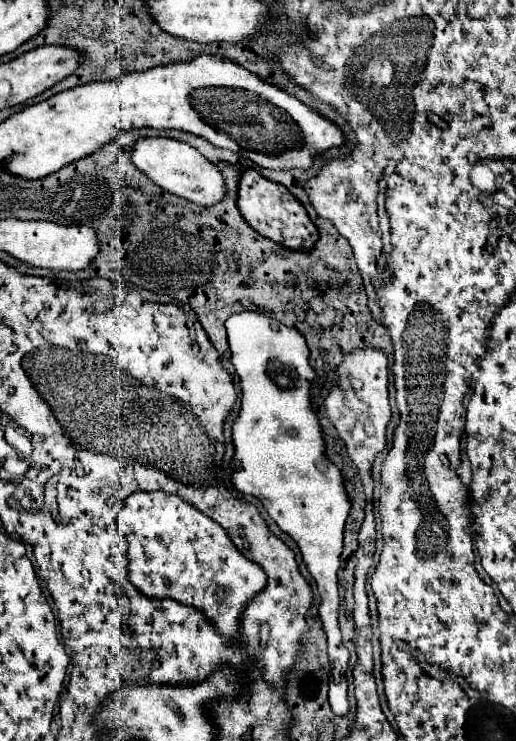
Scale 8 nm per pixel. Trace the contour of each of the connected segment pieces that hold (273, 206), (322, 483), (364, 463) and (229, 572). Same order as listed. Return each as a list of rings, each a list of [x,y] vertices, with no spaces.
[[[246,170],[246,174],[242,174],[242,182],[240,182],[240,190],[238,190],[238,208],[242,210],[242,216],[246,218],[246,222],[258,234],[262,234],[286,248],[310,252],[320,238],[318,228],[312,224],[304,206],[298,202],[298,198],[288,188],[284,188],[282,184],[276,184],[272,180],[266,180],[256,170]]]
[[[240,312],[226,320],[228,330],[228,344],[230,344],[230,360],[240,376],[242,386],[242,404],[238,420],[234,422],[234,472],[232,482],[236,490],[242,494],[256,496],[270,518],[280,526],[282,532],[290,534],[308,566],[308,572],[316,580],[318,594],[322,596],[318,614],[322,618],[326,636],[328,636],[328,654],[330,654],[330,706],[336,716],[348,714],[348,686],[346,686],[346,668],[348,668],[348,650],[342,644],[340,628],[338,628],[338,608],[340,608],[340,596],[338,596],[338,568],[340,568],[340,554],[342,554],[342,538],[344,538],[344,524],[348,520],[348,514],[352,510],[350,496],[344,488],[342,472],[328,460],[326,456],[326,440],[322,426],[318,422],[318,416],[312,410],[310,404],[310,382],[316,378],[314,368],[310,366],[310,350],[306,346],[304,336],[294,328],[278,322],[276,318],[270,318],[260,312]]]
[[[360,348],[344,356],[338,366],[338,380],[330,388],[324,408],[340,438],[346,442],[348,454],[358,466],[358,476],[364,484],[366,498],[372,498],[372,462],[386,448],[386,426],[392,418],[388,400],[388,358],[378,348]]]
[[[136,492],[126,498],[118,528],[128,540],[128,570],[132,584],[150,598],[172,598],[202,610],[216,632],[228,640],[242,640],[240,616],[246,604],[266,586],[264,570],[244,558],[226,530],[166,492]]]

